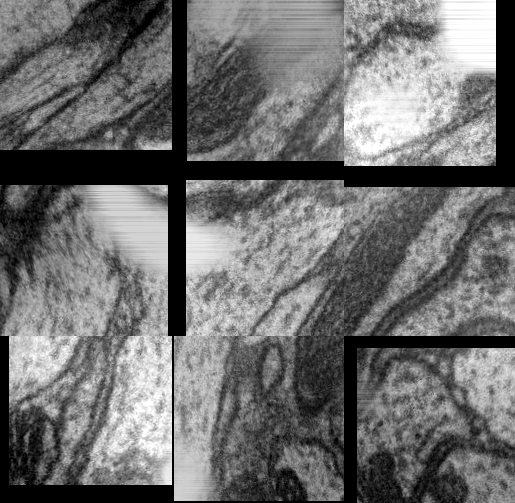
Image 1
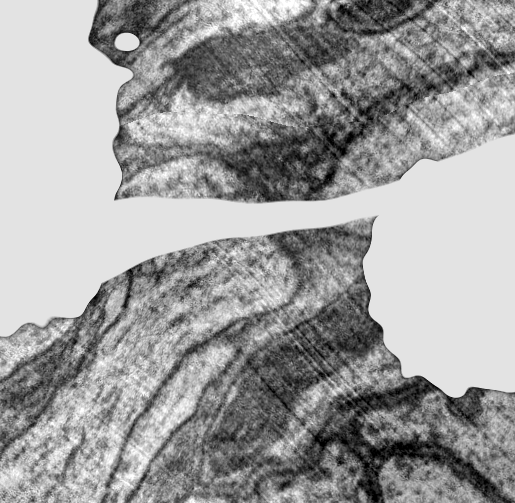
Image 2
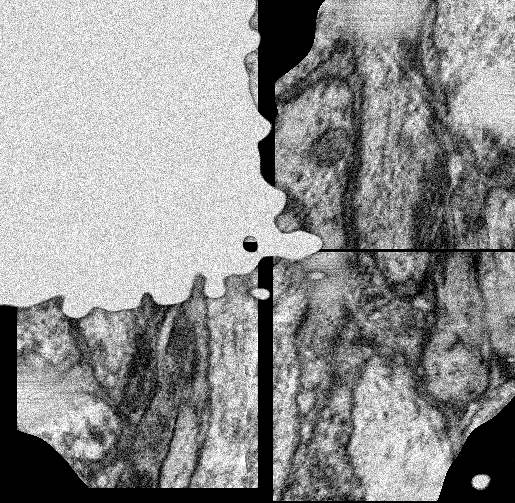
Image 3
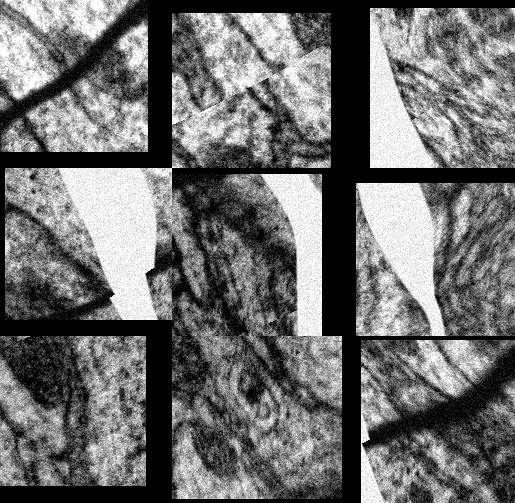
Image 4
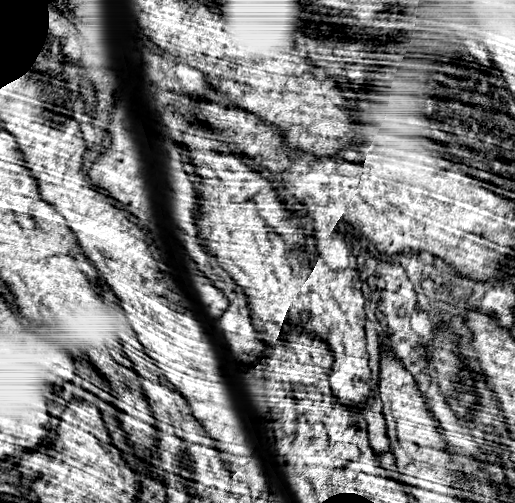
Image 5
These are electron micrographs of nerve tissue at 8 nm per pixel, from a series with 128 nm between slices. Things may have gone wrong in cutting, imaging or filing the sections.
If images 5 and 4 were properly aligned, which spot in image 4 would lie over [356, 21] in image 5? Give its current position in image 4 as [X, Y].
[420, 372]

